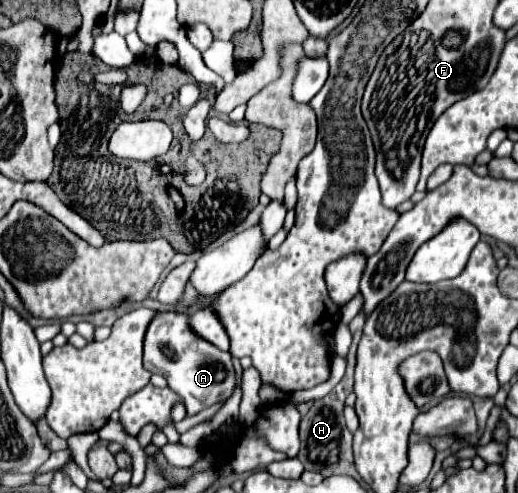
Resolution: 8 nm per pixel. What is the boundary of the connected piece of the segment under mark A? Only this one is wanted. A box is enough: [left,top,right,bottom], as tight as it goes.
[143,311,235,415]

